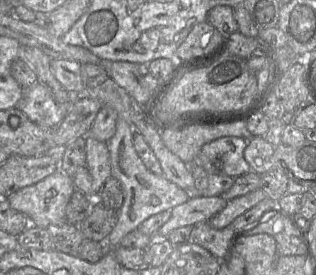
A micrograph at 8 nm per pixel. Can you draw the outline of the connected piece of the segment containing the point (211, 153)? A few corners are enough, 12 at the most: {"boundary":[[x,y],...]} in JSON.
{"boundary":[[221,137],[202,146],[197,160],[212,175],[250,172],[246,139]]}

